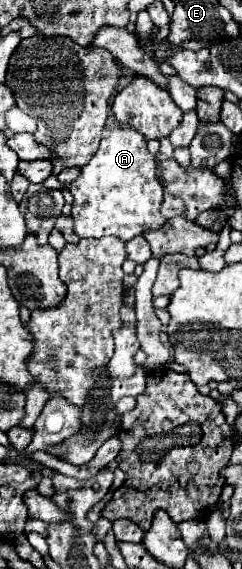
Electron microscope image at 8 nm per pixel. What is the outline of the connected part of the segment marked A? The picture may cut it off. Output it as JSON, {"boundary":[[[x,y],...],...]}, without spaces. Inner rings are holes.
{"boundary":[[[134,128],[108,130],[96,154],[68,188],[74,196],[74,232],[80,238],[118,236],[128,242],[144,230],[154,230],[166,222],[158,210],[164,192],[156,178],[154,156],[146,148],[146,138]]]}

